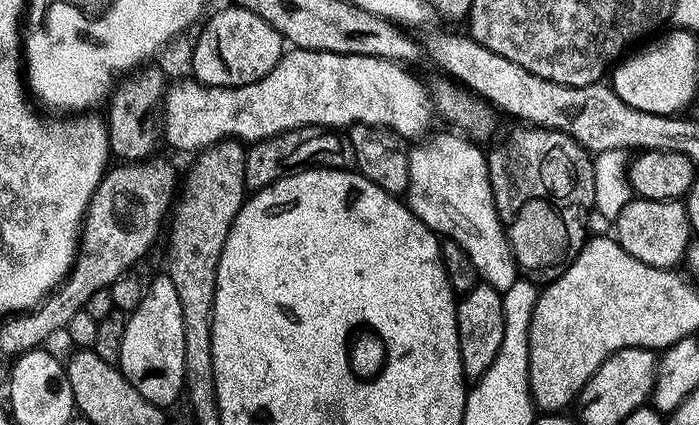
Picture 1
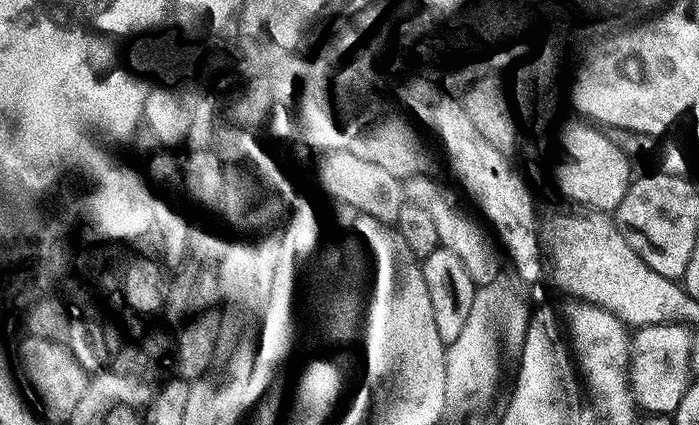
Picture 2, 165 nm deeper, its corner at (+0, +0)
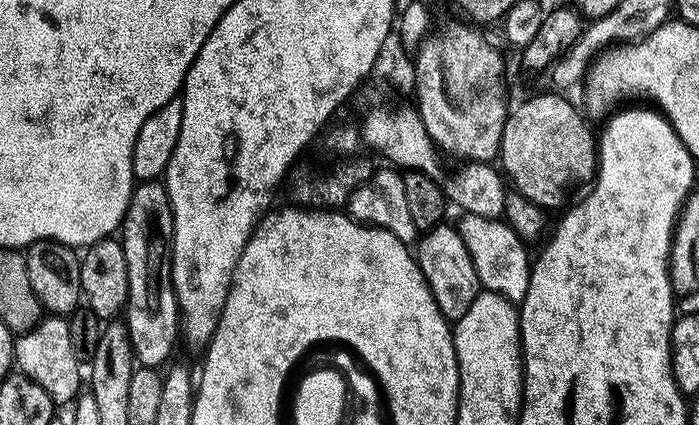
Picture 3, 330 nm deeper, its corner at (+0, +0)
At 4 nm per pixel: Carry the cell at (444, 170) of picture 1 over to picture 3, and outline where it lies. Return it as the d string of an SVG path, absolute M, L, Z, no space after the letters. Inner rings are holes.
M469 212L459 218L460 237L462 242L466 242L466 250L472 259L472 272L480 279L479 287L513 302L524 300L532 273L529 245L503 219L482 218Z

